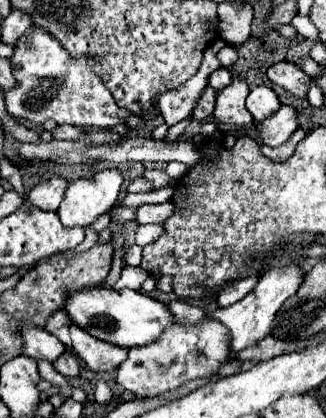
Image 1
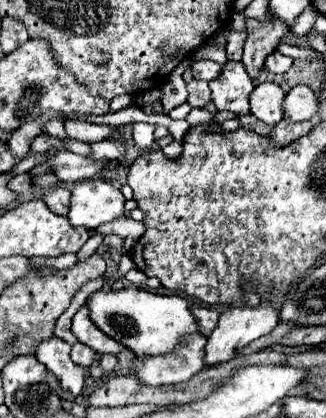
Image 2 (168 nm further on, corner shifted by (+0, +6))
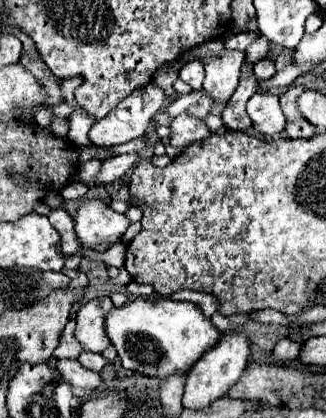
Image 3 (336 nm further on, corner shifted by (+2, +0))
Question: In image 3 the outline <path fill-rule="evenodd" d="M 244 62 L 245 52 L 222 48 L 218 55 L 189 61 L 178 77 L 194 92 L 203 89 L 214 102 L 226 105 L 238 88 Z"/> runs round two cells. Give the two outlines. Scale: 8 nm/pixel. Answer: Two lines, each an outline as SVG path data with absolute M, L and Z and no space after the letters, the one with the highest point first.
M222 48L218 55L203 56L205 78L203 91L216 103L226 105L239 85L245 52Z
M189 61L178 73L179 79L188 84L193 90L198 91L203 89L203 82L205 78L204 64L201 61Z

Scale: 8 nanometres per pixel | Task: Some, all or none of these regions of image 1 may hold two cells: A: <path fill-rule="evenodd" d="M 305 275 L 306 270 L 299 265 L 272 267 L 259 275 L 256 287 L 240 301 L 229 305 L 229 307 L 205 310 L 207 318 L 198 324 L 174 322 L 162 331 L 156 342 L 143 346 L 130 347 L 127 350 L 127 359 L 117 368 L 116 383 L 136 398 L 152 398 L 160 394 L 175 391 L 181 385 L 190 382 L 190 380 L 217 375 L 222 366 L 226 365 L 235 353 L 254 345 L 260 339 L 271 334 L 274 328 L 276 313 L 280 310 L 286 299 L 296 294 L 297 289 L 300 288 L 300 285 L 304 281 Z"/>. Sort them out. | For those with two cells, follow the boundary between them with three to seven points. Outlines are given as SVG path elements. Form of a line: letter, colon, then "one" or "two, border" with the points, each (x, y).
A: two, border (207, 318), (210, 317), (218, 320), (228, 330), (232, 355)

